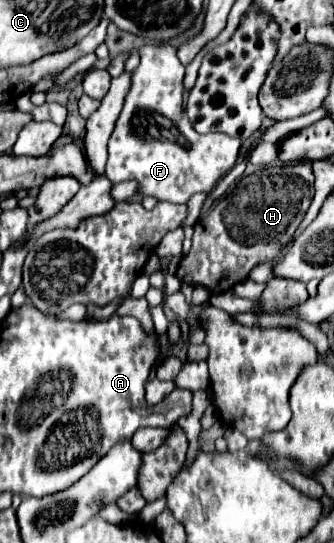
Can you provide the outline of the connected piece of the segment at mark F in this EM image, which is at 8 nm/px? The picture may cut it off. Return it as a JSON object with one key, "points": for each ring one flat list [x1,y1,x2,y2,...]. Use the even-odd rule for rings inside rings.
{"points":[[170,43,144,45,138,53,140,65,132,71,132,87,108,143,106,177,112,183,138,181,142,197,154,195,160,201,186,203,194,193,210,193,218,179,234,167,240,139,224,133,200,135,192,129,182,109,184,67]]}

